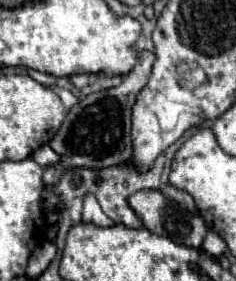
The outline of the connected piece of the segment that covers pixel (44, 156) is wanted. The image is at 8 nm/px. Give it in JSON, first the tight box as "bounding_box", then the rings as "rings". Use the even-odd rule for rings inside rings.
{"bounding_box":[33,144,59,166],"rings":[[[45,144],[45,146],[41,146],[41,148],[33,154],[33,160],[39,162],[41,166],[49,166],[49,164],[55,164],[59,158],[57,158],[57,154]]]}

